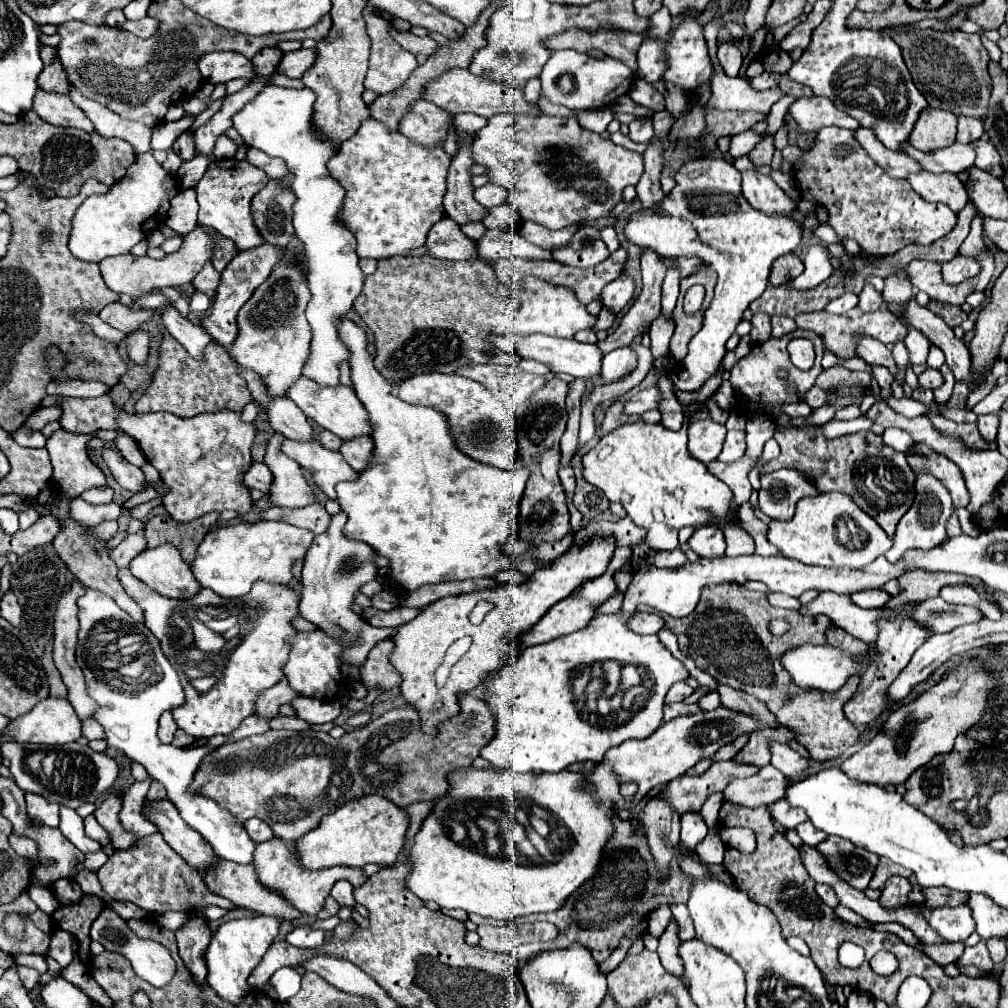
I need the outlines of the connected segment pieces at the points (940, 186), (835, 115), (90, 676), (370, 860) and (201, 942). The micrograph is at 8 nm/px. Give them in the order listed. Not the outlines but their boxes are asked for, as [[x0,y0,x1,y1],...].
[[908,170,968,212],[788,96,858,136],[76,588,256,864],[292,798,408,870],[176,912,210,988]]

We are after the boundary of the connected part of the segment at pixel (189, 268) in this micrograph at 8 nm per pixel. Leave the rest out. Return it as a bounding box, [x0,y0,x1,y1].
[98,226,216,296]

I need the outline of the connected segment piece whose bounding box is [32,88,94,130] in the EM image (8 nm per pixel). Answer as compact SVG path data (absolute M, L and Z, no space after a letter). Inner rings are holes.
M38 88L36 96L34 96L34 106L32 108L48 124L80 128L80 130L94 130L92 122L68 98L68 94L52 94L52 92L46 92L46 90Z

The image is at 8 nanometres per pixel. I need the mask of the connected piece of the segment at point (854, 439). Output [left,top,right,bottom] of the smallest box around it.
[762,426,914,536]

